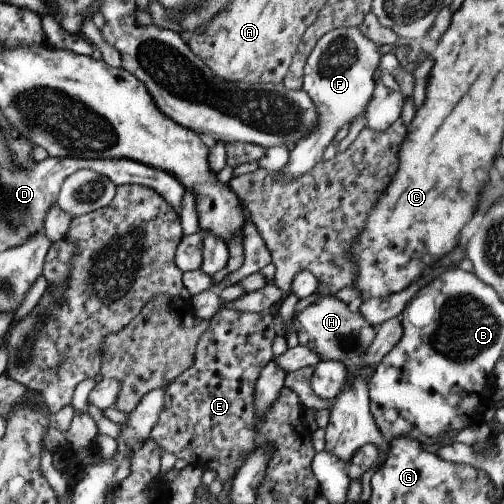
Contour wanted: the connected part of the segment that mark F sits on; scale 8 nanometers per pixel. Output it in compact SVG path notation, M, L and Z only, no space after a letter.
M358 26L331 30L318 40L306 61L303 78L303 89L318 112L316 128L308 132L308 136L304 136L290 151L288 164L277 171L282 180L294 180L310 172L316 163L320 162L325 148L342 126L350 125L364 114L376 88L376 77L382 58L380 47L380 44L368 40L358 30Z

